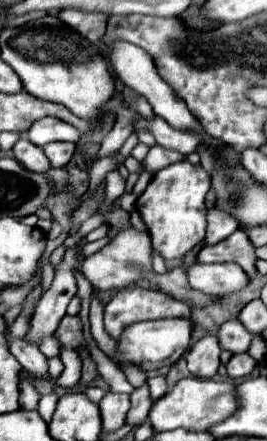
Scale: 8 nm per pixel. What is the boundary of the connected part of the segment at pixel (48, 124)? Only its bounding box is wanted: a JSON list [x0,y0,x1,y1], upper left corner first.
[25,117,81,147]

